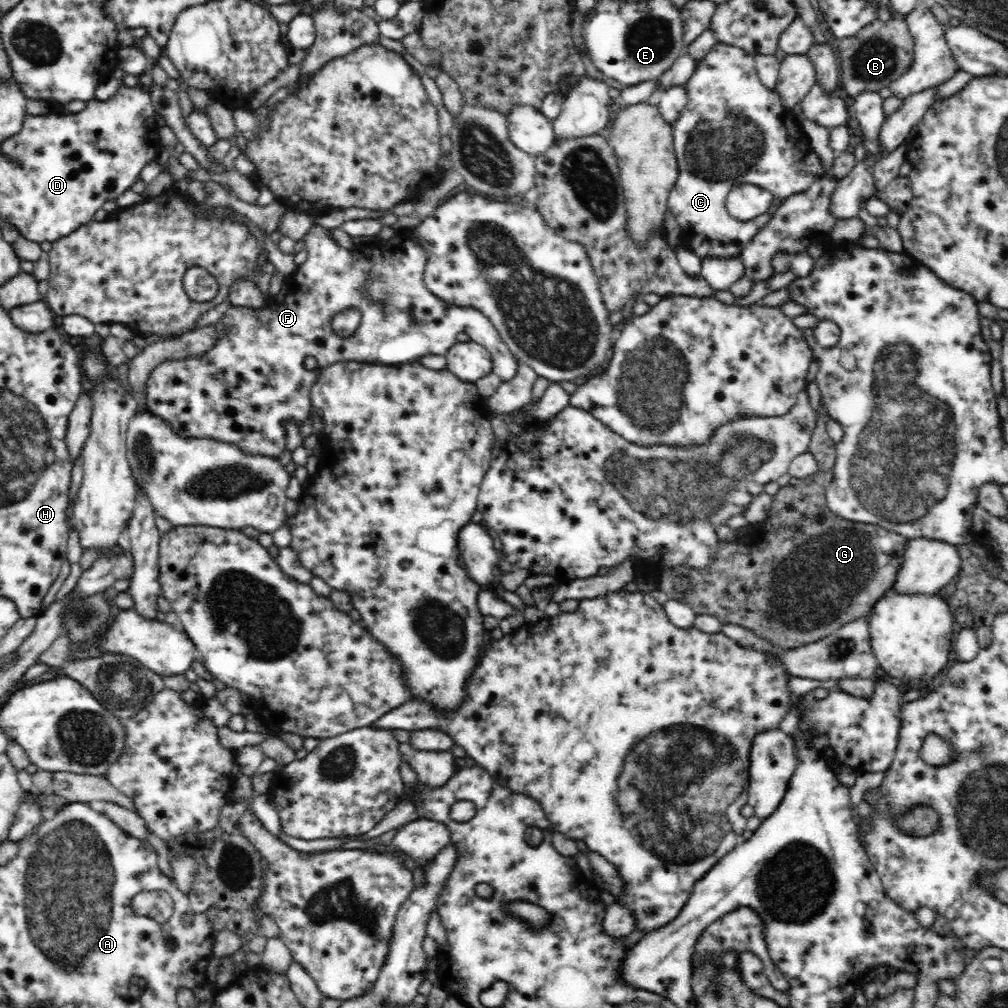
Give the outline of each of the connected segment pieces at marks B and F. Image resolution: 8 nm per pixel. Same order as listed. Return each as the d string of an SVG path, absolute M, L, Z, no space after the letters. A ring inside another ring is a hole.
M893 17L887 20L878 18L870 22L868 26L859 30L858 34L837 40L836 47L839 54L839 70L842 70L842 88L848 98L855 98L862 92L879 93L882 88L889 88L894 80L901 78L910 68L914 56L913 38L907 22Z
M315 224L305 235L304 244L308 256L306 261L297 267L297 270L287 277L287 280L293 280L292 285L288 284L288 281L284 281L282 288L277 295L272 296L267 300L266 304L258 309L253 309L244 306L233 306L227 310L227 313L218 321L218 331L220 331L220 338L218 342L214 342L214 346L210 346L210 351L202 357L191 357L190 359L180 360L166 360L166 362L160 362L158 366L152 370L152 374L148 376L145 387L147 388L147 395L145 396L145 406L150 412L158 415L162 420L170 423L174 427L174 431L178 435L184 437L210 437L218 441L228 442L232 445L238 445L242 447L246 453L250 454L262 454L264 456L270 456L278 458L283 450L286 450L286 428L284 424L286 422L293 422L301 427L308 416L310 416L311 403L311 388L314 382L317 381L318 374L321 373L322 368L333 365L334 363L342 361L354 361L354 362L366 362L367 364L382 364L382 365L401 365L402 363L410 363L418 361L422 356L432 355L436 352L442 354L448 353L454 346L454 342L457 342L457 336L459 333L466 333L472 342L477 342L486 347L488 353L492 359L492 370L496 376L500 377L501 382L508 382L512 380L516 374L518 374L518 360L512 355L508 345L504 343L499 332L494 328L494 325L484 316L479 310L475 308L464 308L463 306L450 306L447 302L444 302L438 295L432 294L424 284L423 274L425 272L425 266L427 261L427 254L425 248L415 242L415 236L411 229L404 230L395 233L395 237L390 240L383 240L379 243L363 244L360 248L350 250L340 246L336 239L326 231L321 225ZM347 308L358 308L361 311L361 323L355 331L355 333L347 339L338 337L332 331L330 322L333 316L336 316L338 312L346 310ZM312 356L316 360L316 368L314 370L308 370L304 366L304 360Z

